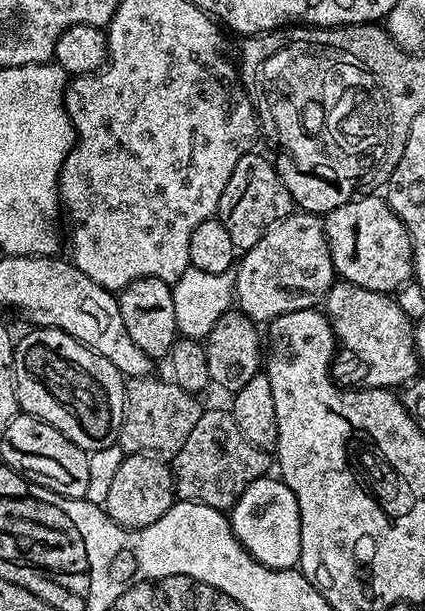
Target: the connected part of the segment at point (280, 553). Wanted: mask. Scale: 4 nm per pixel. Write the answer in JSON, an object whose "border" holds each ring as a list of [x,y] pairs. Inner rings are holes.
{"border":[[[268,476],[251,482],[233,504],[229,517],[237,540],[261,564],[273,569],[287,569],[300,563],[302,526],[298,503],[283,480]]]}

